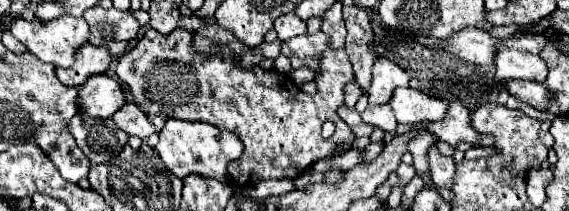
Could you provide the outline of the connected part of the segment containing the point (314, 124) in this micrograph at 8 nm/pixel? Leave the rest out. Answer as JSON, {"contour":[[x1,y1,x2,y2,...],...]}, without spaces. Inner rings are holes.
{"contour":[[149,28,143,38,135,44,133,50,123,54,117,60,117,76,119,80,129,88,133,102,149,116,163,116,163,118,179,118,179,120,191,120,191,122,209,122,219,128,227,128,235,134,245,144,242,155,231,162,229,166,229,178,239,184,239,186,251,186,267,178,297,178,301,176,313,162,329,156,339,144,349,146,355,136,349,130,349,126,339,118,337,110,343,106,343,86,355,80,353,76,353,66,349,62,349,56,343,48,339,50,327,50,321,60,321,68,317,74,317,94,315,96,305,96,295,82,289,78,289,74,281,74,275,68,273,70,263,70,259,66,253,66,245,70,227,46,221,46,217,52,203,54,197,52,193,46,195,32,179,28,173,30,169,36,159,34,157,30],[333,120,335,122,335,134,325,140,321,136,321,126]]}

